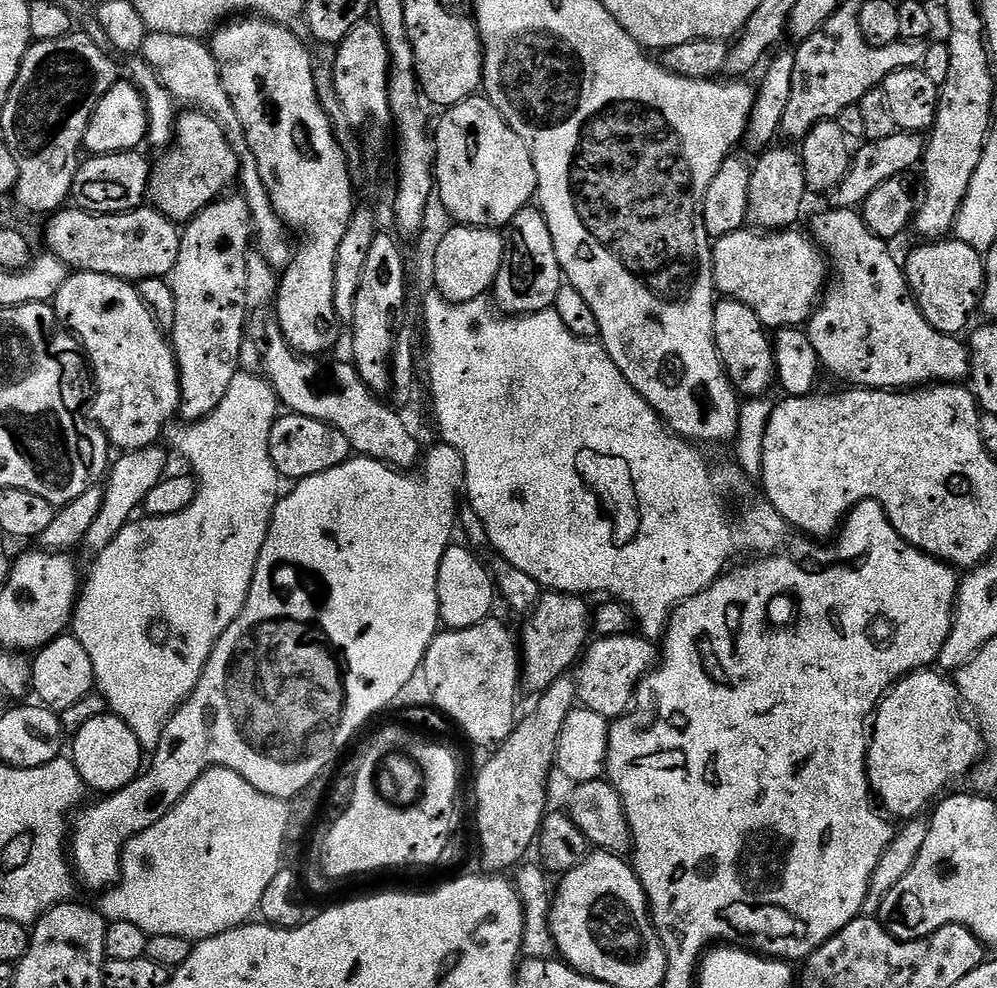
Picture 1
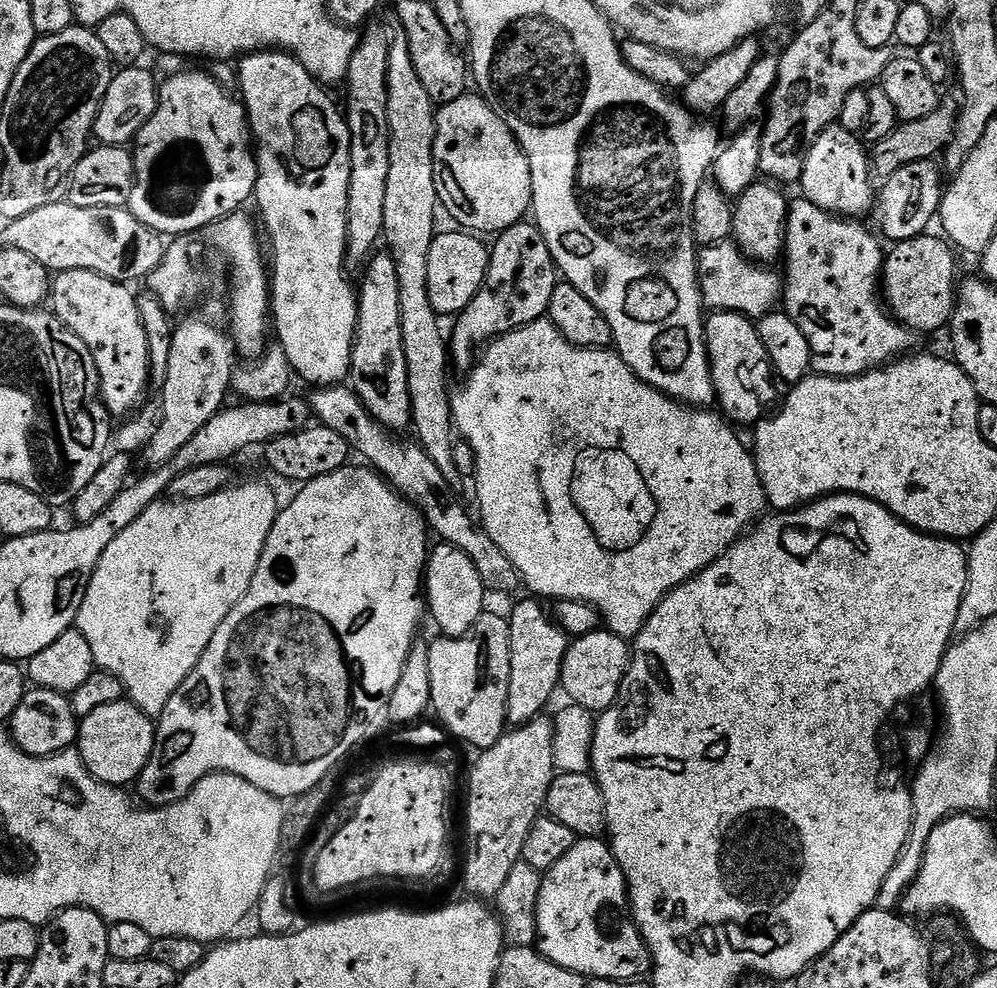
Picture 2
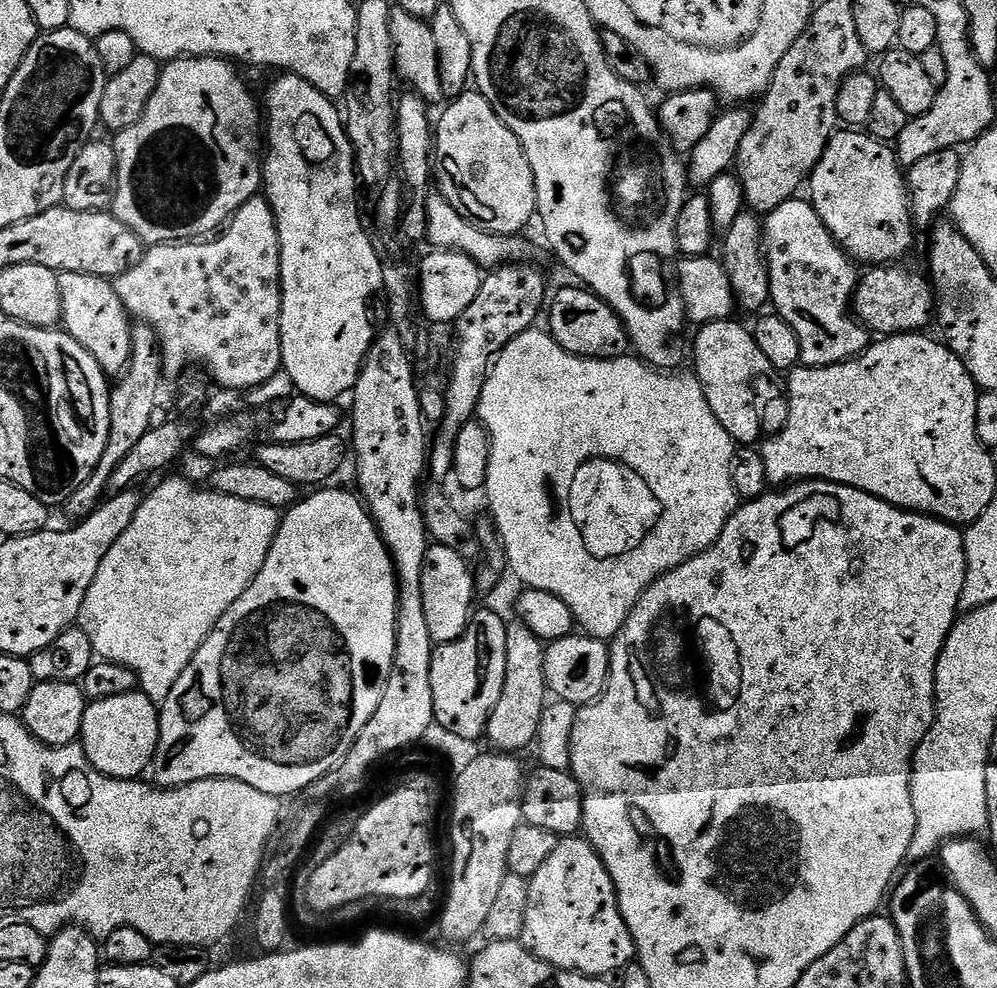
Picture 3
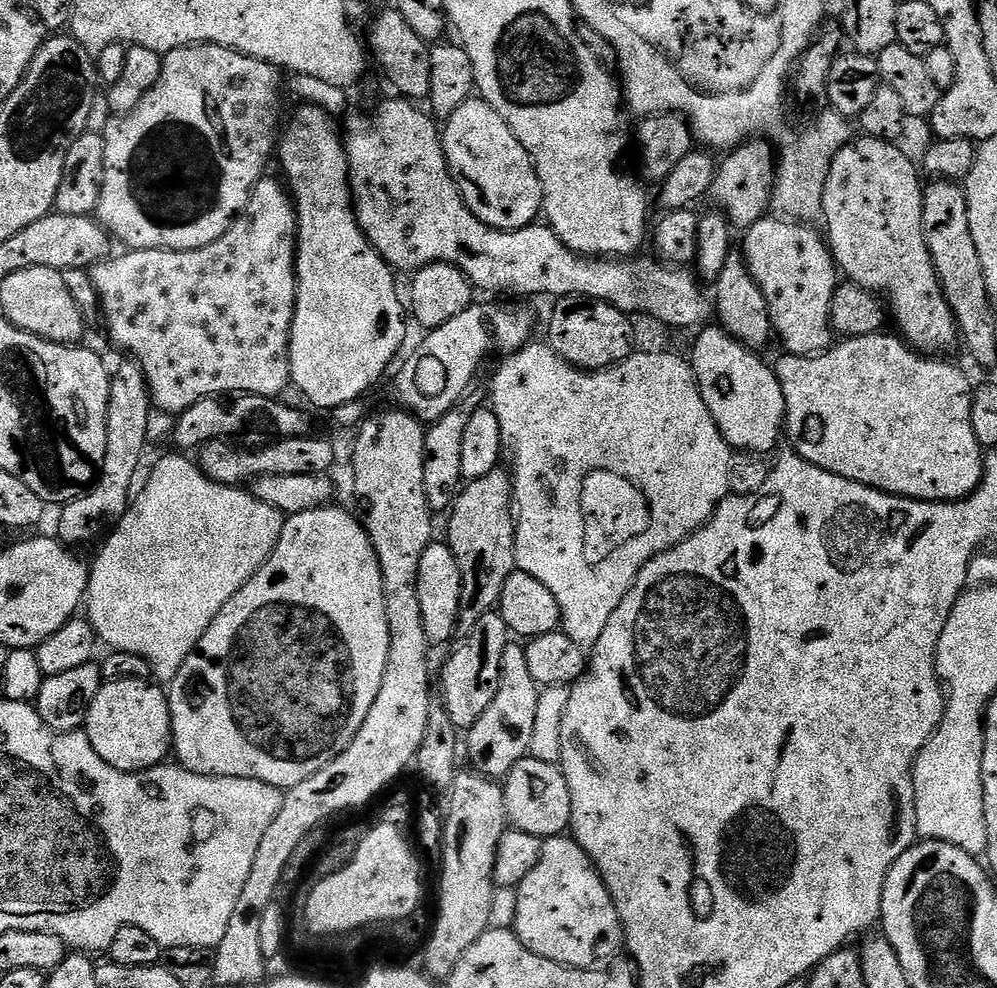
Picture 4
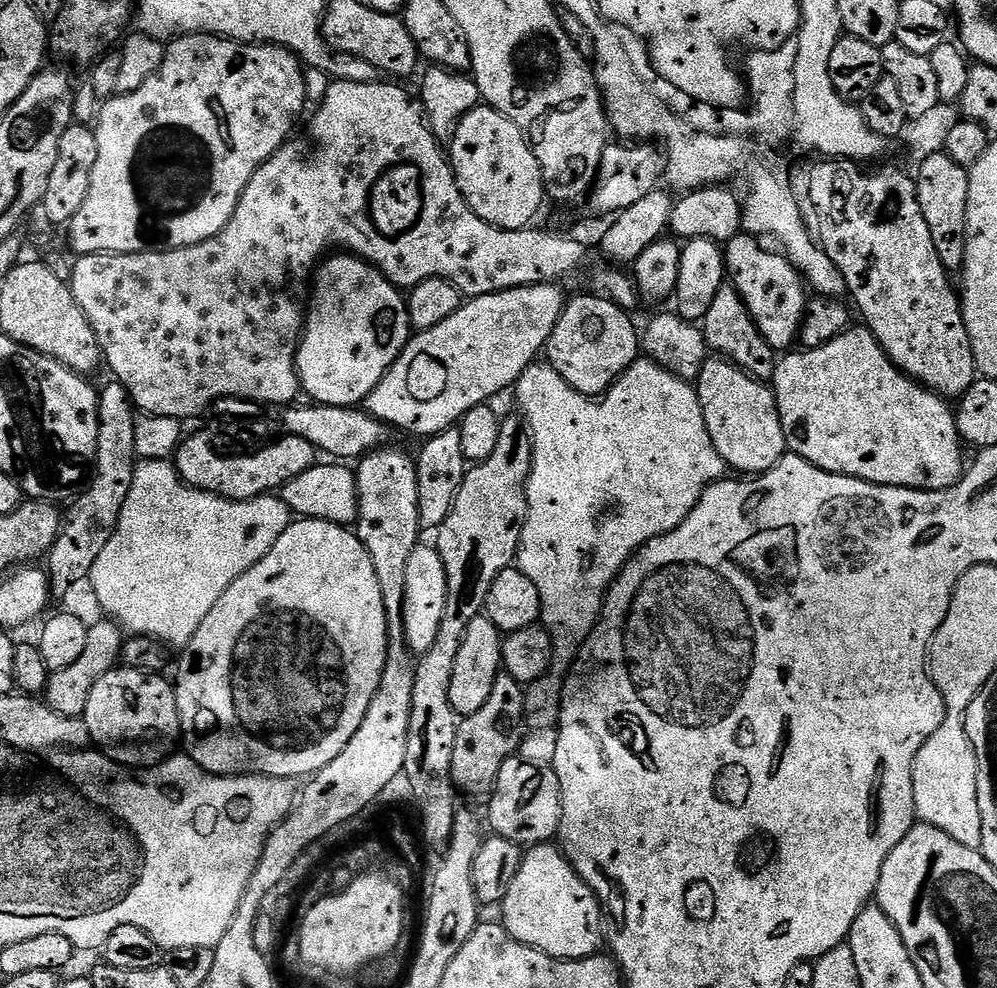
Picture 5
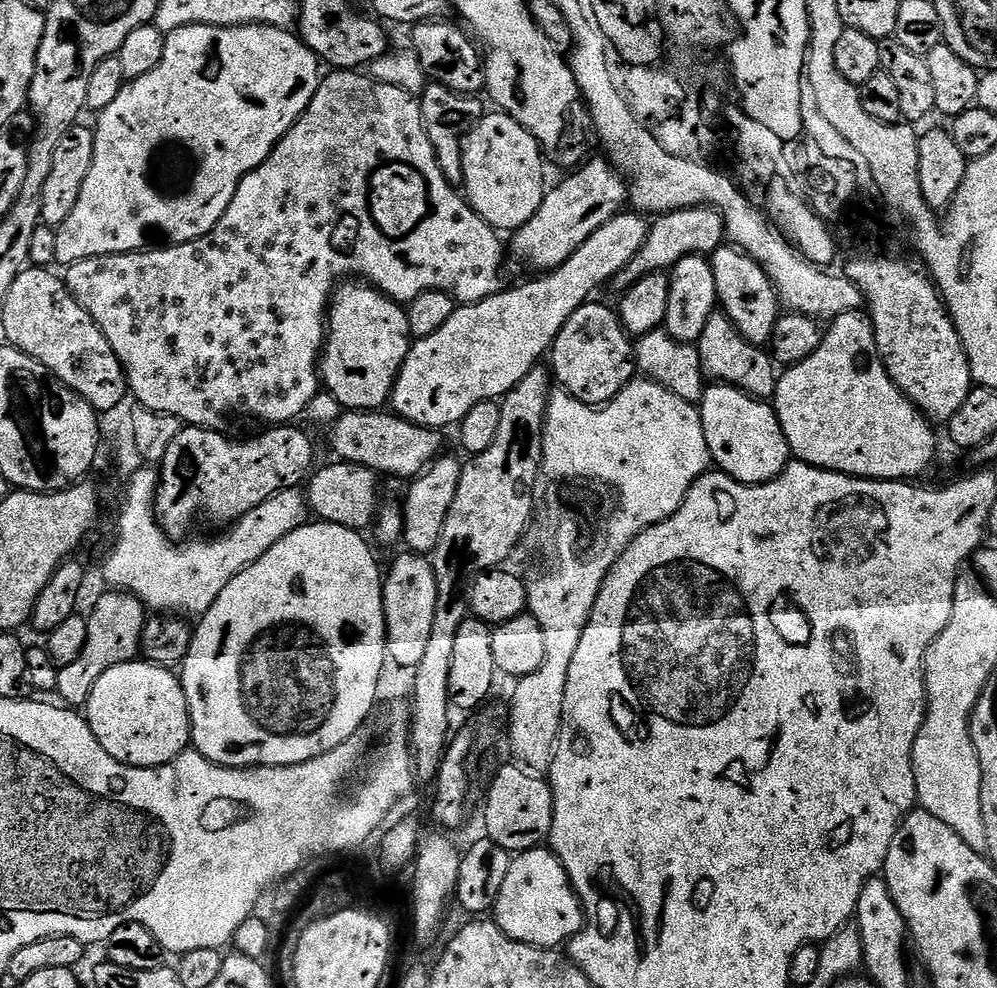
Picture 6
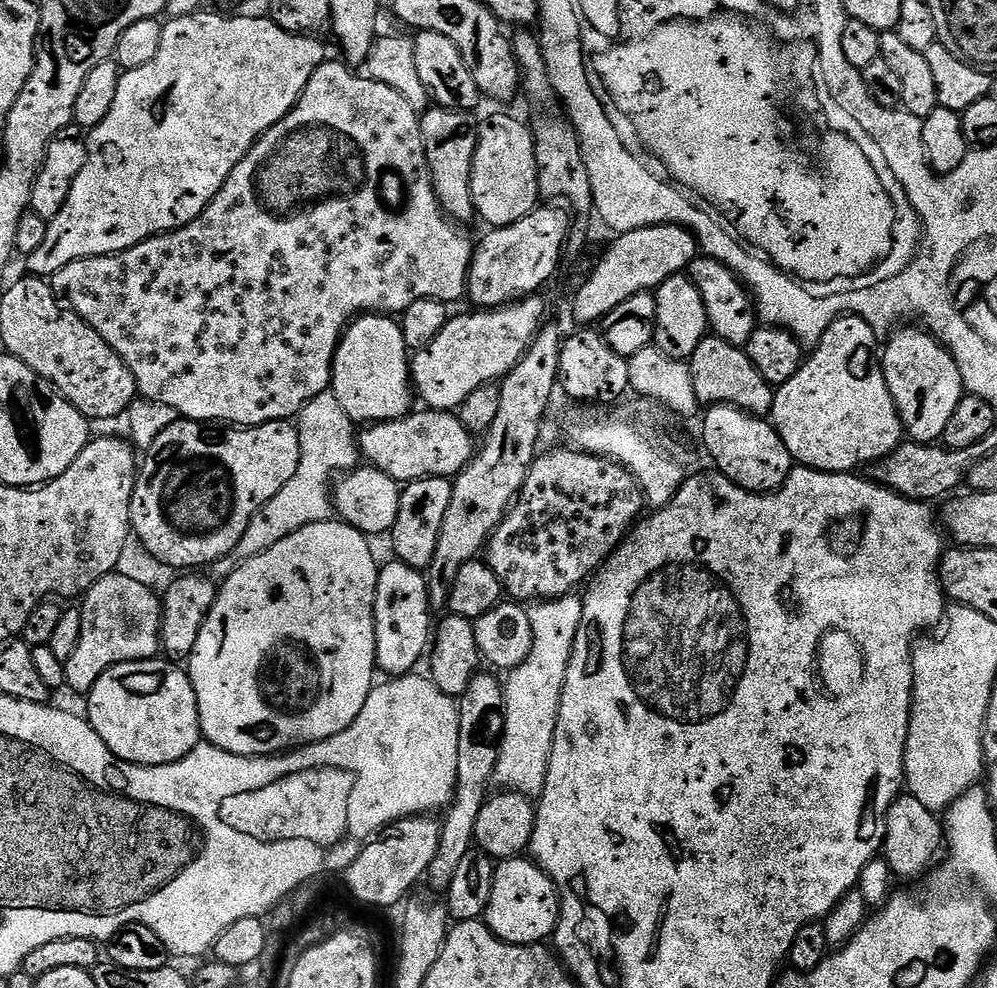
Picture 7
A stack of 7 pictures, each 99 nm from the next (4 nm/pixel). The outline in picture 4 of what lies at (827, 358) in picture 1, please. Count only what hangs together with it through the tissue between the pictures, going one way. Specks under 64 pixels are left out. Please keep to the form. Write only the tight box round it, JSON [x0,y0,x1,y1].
[742,214,838,356]

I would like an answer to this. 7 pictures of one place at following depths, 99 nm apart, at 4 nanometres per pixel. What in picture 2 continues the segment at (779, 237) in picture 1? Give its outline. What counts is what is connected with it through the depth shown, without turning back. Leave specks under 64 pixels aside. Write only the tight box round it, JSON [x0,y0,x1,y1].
[698,243,782,318]

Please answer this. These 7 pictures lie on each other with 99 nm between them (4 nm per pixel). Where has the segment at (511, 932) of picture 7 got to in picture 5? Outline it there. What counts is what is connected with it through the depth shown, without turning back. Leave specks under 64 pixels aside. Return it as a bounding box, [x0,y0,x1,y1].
[503,843,606,960]

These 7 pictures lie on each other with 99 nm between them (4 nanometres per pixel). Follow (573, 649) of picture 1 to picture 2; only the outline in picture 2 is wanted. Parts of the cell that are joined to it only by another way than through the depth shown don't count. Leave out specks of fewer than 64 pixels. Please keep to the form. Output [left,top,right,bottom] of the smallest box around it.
[506,598,570,726]

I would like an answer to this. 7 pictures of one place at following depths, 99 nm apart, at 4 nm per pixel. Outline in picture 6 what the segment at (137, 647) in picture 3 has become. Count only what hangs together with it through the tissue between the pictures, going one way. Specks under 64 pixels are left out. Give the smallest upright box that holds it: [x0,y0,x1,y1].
[104,466,310,618]

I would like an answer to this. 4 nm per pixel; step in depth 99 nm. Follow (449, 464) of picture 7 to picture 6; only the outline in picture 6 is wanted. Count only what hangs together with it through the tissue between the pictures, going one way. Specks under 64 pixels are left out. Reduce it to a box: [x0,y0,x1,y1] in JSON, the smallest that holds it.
[330,410,441,482]

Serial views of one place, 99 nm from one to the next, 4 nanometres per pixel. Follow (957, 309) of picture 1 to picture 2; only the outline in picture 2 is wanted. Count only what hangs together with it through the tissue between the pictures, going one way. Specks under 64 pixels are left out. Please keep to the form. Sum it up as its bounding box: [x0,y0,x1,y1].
[882,234,958,332]

